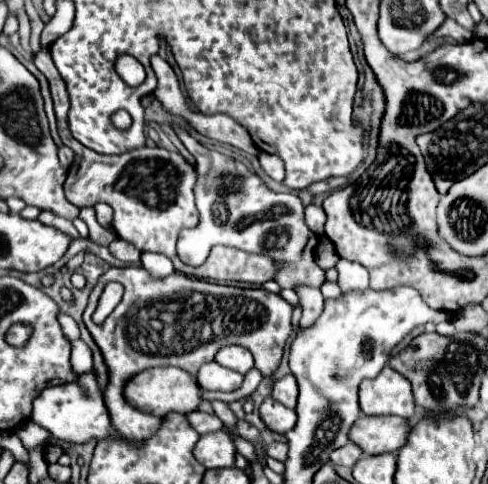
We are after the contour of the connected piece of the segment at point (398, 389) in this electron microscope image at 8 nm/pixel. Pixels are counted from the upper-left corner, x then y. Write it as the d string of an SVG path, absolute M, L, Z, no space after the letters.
M386 365L380 375L360 383L360 409L366 415L400 415L410 419L414 415L412 385Z

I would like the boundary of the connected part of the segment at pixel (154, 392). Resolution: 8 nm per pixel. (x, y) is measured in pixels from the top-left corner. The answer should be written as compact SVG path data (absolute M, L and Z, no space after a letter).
M154 367L148 371L138 373L126 383L124 395L130 401L132 407L144 411L144 413L154 413L156 417L166 417L168 413L182 413L188 415L196 411L202 403L200 395L200 385L196 385L196 377L190 375L188 371L182 371L178 367Z

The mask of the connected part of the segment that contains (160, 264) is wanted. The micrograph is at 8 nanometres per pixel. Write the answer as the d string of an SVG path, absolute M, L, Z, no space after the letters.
M144 253L142 255L142 261L146 261L146 271L160 279L160 277L168 277L174 273L174 267L172 267L172 261L162 255L162 253Z

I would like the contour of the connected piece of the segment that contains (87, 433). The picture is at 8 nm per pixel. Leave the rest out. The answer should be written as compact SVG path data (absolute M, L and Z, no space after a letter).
M94 369L80 375L78 383L66 383L56 387L46 387L34 401L32 421L42 425L52 433L54 439L70 441L70 443L88 443L88 441L102 441L102 439L124 439L110 421L104 393L98 387Z

